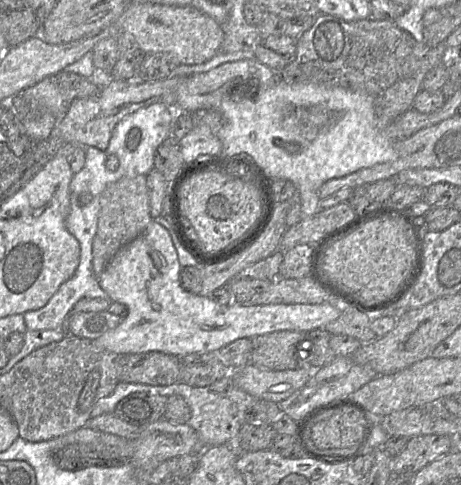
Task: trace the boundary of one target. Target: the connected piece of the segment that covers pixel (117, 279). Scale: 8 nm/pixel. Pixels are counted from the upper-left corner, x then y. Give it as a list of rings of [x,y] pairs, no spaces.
[[[153,219],[138,237],[117,252],[98,277],[100,287],[108,294],[110,300],[124,304],[128,308],[128,313],[116,328],[92,340],[93,345],[120,355],[157,351],[183,357],[189,354],[215,353],[242,338],[252,339],[278,331],[309,334],[314,330],[324,329],[341,315],[342,305],[350,307],[335,300],[322,304],[219,305],[209,296],[186,291],[180,284],[180,271],[177,250],[169,231]]]

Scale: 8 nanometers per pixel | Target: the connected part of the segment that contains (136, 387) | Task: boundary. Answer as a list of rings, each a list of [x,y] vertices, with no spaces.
[[[231,374],[205,387],[192,387],[184,383],[174,383],[167,386],[152,386],[141,383],[119,382],[113,392],[101,398],[91,412],[91,418],[102,414],[113,413],[119,401],[136,392],[147,392],[169,397],[180,395],[191,408],[191,418],[187,422],[197,433],[200,447],[197,453],[202,453],[206,447],[234,443],[241,427],[246,423],[246,412],[256,401],[248,393],[238,389],[231,381]]]

